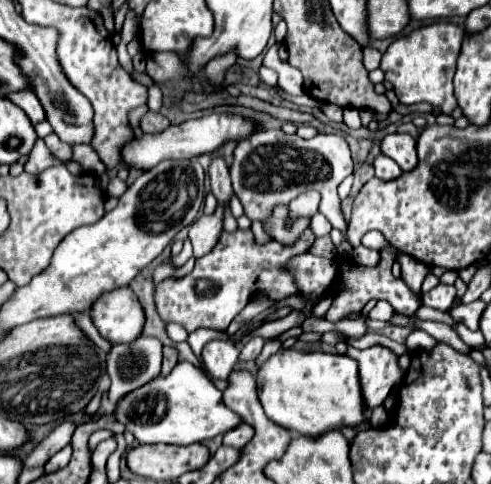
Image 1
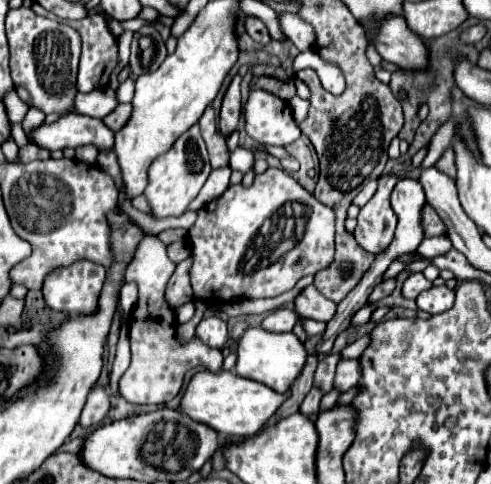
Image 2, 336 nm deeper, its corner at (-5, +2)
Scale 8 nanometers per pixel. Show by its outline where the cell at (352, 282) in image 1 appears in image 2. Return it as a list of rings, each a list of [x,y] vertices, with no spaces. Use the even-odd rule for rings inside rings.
[[[414,273],[406,279],[404,287],[402,287],[402,295],[408,299],[416,299],[422,291],[426,291],[428,287],[432,287],[432,281],[428,281],[422,273]]]

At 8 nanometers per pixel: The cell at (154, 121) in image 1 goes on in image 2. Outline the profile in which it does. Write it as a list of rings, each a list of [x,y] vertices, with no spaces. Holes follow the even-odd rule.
[[[126,103],[126,105],[116,105],[116,109],[110,111],[102,121],[104,121],[104,125],[108,125],[108,129],[118,131],[118,129],[122,129],[122,127],[126,125],[130,113],[132,113],[132,105],[130,105],[130,103]]]

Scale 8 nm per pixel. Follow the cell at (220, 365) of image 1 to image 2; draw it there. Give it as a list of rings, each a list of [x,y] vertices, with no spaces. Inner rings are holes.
[[[208,317],[208,319],[202,319],[196,327],[196,335],[210,347],[216,347],[216,349],[222,349],[226,343],[228,343],[228,329],[226,329],[226,323],[222,319],[216,319],[216,317]]]

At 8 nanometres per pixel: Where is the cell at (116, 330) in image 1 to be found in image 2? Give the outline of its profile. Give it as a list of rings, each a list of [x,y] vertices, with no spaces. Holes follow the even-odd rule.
[[[76,261],[68,267],[54,269],[52,273],[48,273],[48,277],[44,277],[44,283],[42,283],[44,301],[50,309],[64,311],[68,315],[94,313],[100,289],[104,285],[104,277],[106,277],[106,269],[98,263],[92,263],[92,261]]]

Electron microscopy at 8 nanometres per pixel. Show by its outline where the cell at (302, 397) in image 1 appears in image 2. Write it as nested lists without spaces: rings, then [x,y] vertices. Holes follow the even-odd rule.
[[[258,325],[258,327],[246,329],[244,335],[238,339],[236,357],[238,359],[236,359],[234,371],[240,377],[260,381],[260,383],[268,385],[270,389],[284,393],[284,391],[290,389],[292,381],[298,377],[300,369],[304,367],[308,353],[294,333],[270,333],[270,331],[266,331]]]

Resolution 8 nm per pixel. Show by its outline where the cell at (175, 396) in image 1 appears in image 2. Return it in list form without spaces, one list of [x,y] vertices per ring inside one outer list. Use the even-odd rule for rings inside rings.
[[[202,371],[192,377],[188,383],[188,389],[182,397],[180,409],[194,421],[210,425],[214,431],[222,435],[238,435],[238,437],[248,437],[256,435],[260,427],[276,413],[276,409],[290,397],[290,391],[286,393],[274,393],[270,387],[238,377],[234,371],[222,371],[222,373],[212,373],[212,371]]]

